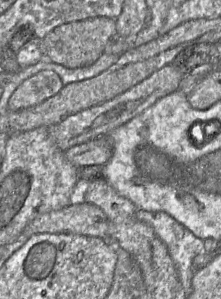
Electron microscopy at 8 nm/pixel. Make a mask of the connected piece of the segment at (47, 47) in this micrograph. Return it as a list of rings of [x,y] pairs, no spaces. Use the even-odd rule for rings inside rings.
[[[96,17],[62,24],[49,32],[40,42],[43,57],[66,68],[80,68],[94,63],[104,54],[107,43],[116,36],[114,19]]]

